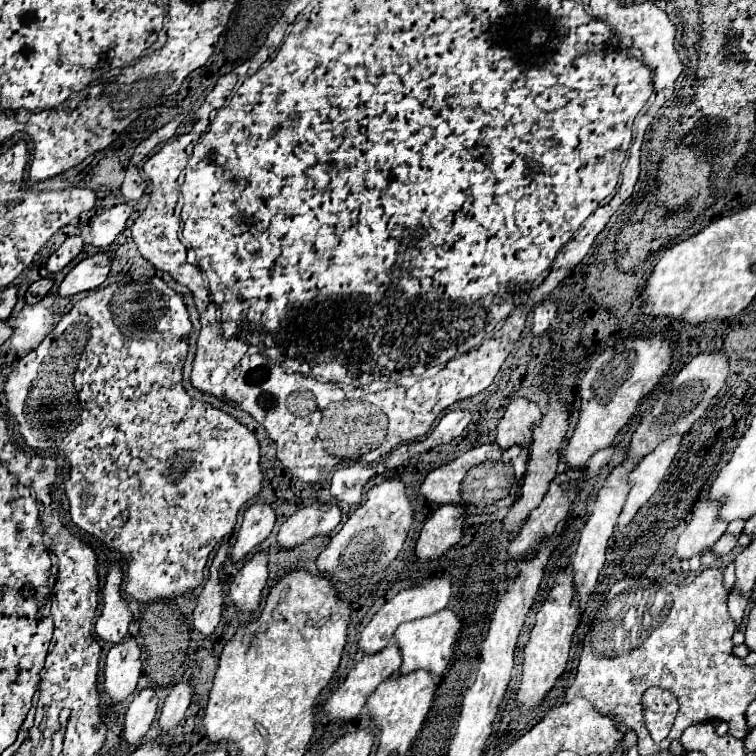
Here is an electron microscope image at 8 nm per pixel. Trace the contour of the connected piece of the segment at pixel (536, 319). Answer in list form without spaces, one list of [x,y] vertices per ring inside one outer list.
[[[546,300],[546,302],[542,302],[540,306],[536,306],[534,312],[532,312],[532,324],[530,324],[532,334],[534,334],[534,336],[540,336],[540,334],[550,326],[550,322],[552,322],[554,318],[556,318],[556,304],[554,304],[554,302]]]

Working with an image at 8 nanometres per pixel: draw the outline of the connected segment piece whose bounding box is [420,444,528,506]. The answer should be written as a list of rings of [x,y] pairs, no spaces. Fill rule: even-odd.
[[[484,444],[484,446],[478,446],[478,448],[472,448],[472,450],[468,450],[466,454],[462,454],[462,456],[458,456],[456,460],[452,460],[452,462],[448,462],[448,464],[444,464],[444,466],[440,466],[440,468],[436,468],[436,470],[432,470],[426,478],[424,478],[424,482],[422,482],[422,486],[420,486],[420,494],[426,498],[426,502],[430,502],[430,504],[436,504],[436,506],[442,506],[442,504],[462,504],[462,498],[460,498],[460,482],[462,482],[462,478],[466,476],[466,472],[472,468],[472,466],[478,466],[478,464],[482,464],[482,462],[510,462],[512,464],[512,468],[514,468],[514,486],[512,486],[512,494],[516,496],[516,490],[518,490],[518,486],[520,486],[520,480],[522,480],[522,476],[524,476],[524,468],[526,468],[526,458],[528,458],[528,450],[524,450],[524,448],[518,448],[518,446],[514,446],[512,450],[500,450],[496,444]]]

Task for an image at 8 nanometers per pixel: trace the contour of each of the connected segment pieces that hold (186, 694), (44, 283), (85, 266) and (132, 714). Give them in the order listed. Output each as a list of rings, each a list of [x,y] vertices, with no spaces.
[[[180,682],[172,688],[172,692],[168,694],[168,698],[164,700],[164,706],[160,710],[160,716],[158,716],[158,726],[162,732],[168,732],[172,730],[184,716],[186,708],[190,706],[192,702],[192,690],[186,682]]]
[[[42,278],[42,280],[34,282],[34,284],[30,284],[28,290],[26,290],[26,296],[24,296],[26,302],[28,302],[28,304],[36,304],[36,302],[40,302],[40,300],[48,294],[48,290],[52,288],[52,284],[54,284],[52,278]]]
[[[98,254],[98,262],[96,256],[88,256],[66,274],[66,278],[58,288],[58,296],[68,298],[98,288],[106,280],[108,272],[110,272],[110,258],[106,254]]]
[[[144,688],[134,696],[124,718],[122,738],[126,744],[138,744],[144,738],[156,716],[156,710],[158,710],[158,696],[154,694],[152,688]]]

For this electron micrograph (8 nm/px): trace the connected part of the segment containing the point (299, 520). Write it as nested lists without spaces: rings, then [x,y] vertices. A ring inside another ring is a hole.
[[[312,504],[292,514],[278,530],[278,546],[292,550],[314,536],[330,534],[342,520],[342,512],[334,504]]]

